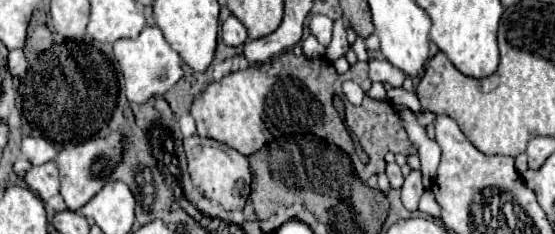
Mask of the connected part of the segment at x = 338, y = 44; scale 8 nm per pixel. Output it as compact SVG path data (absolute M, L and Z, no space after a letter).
M336 19L334 21L334 31L332 31L332 41L330 45L326 47L326 59L330 61L336 61L340 57L344 57L349 49L350 45L347 39L346 25L344 25L344 19Z

